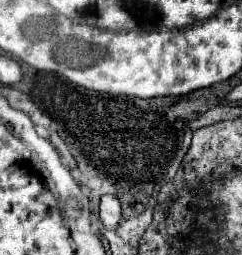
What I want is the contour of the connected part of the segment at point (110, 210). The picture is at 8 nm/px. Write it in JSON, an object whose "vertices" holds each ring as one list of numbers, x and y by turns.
{"vertices":[[103,196,101,198,101,222,107,230,115,230,121,222,121,204,115,196]]}

